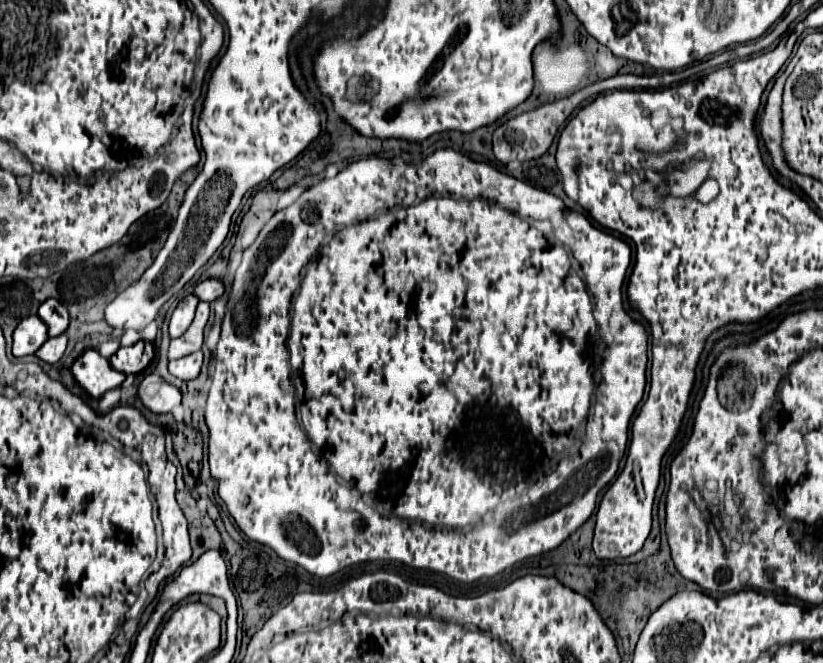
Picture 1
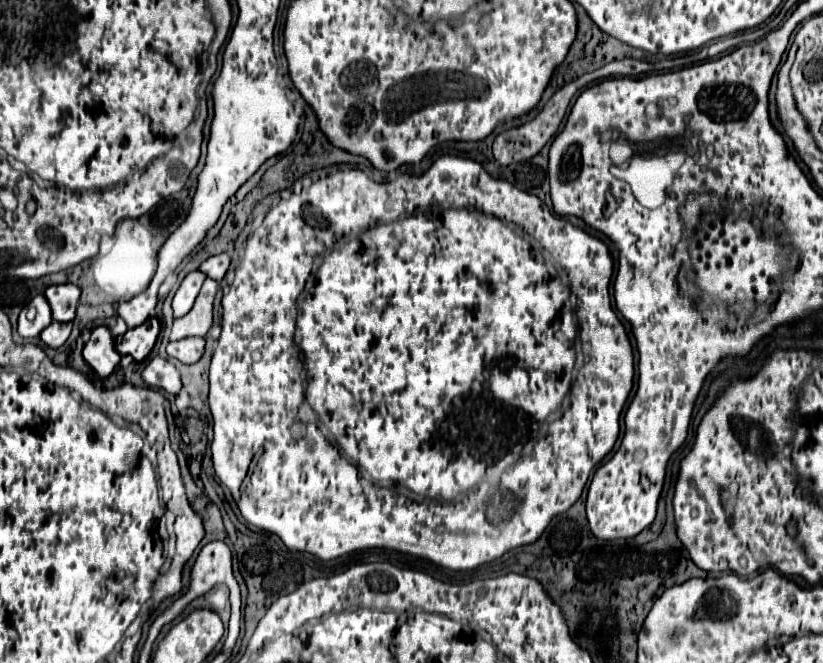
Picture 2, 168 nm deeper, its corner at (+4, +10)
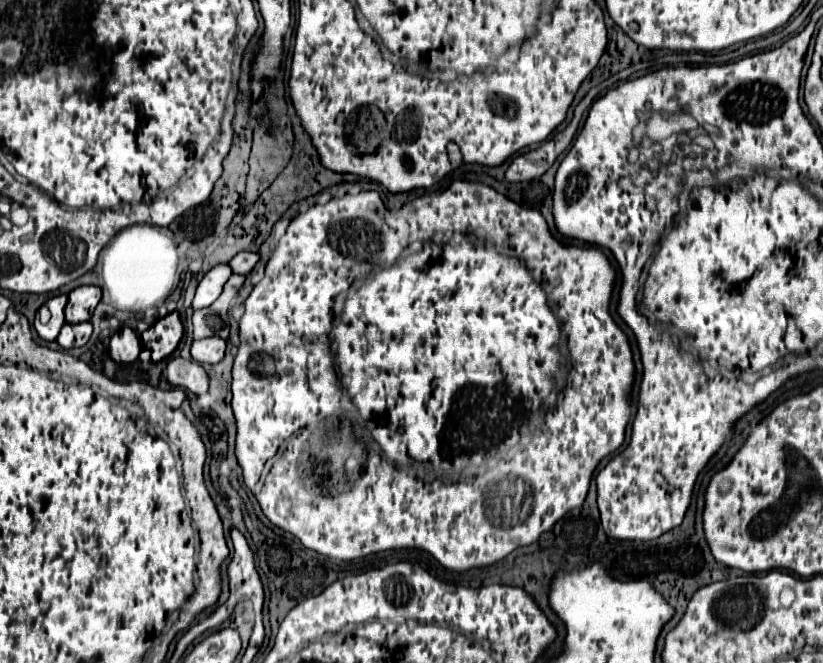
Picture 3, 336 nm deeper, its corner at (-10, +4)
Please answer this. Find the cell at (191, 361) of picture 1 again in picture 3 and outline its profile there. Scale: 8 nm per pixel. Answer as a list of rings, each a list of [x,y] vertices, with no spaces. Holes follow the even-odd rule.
[[[204,338],[194,340],[190,354],[198,364],[218,364],[224,358],[226,342],[222,338]]]

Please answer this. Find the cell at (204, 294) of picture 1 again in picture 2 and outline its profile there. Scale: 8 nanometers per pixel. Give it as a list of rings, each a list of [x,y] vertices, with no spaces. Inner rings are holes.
[[[224,252],[224,254],[216,254],[216,256],[210,256],[208,260],[204,260],[200,270],[204,270],[210,278],[222,280],[226,270],[228,270],[228,266],[230,266],[230,256]]]

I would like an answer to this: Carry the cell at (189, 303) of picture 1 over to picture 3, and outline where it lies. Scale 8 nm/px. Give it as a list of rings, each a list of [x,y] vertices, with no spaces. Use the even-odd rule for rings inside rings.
[[[218,264],[214,266],[210,272],[206,272],[206,276],[202,278],[202,282],[196,288],[196,296],[192,300],[192,308],[200,310],[210,306],[222,292],[226,280],[232,276],[232,270],[228,264]]]

